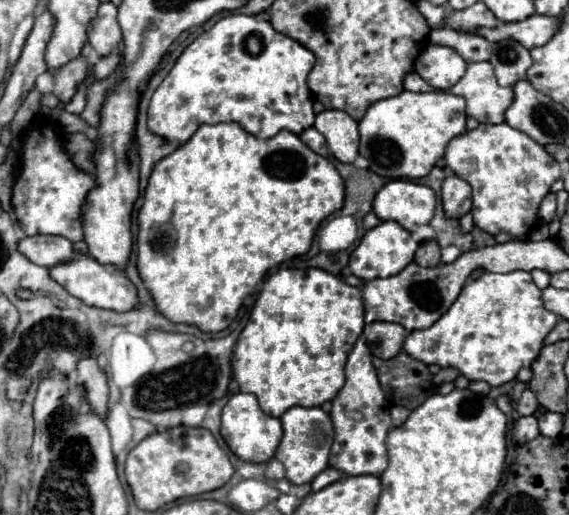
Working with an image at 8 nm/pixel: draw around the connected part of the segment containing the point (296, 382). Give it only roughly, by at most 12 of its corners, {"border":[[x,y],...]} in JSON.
{"border":[[324,269],[264,281],[232,355],[280,417],[344,387],[358,287]]}

